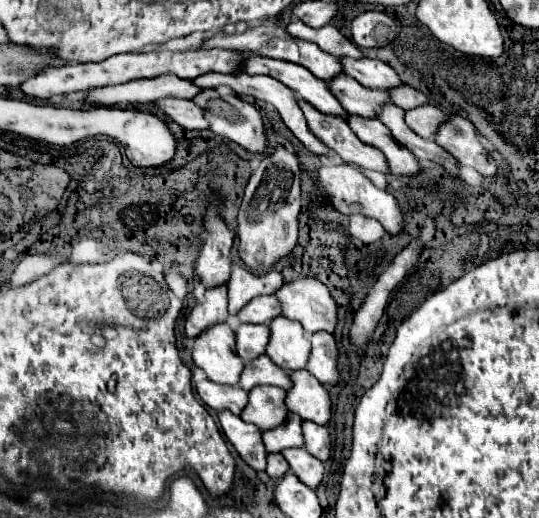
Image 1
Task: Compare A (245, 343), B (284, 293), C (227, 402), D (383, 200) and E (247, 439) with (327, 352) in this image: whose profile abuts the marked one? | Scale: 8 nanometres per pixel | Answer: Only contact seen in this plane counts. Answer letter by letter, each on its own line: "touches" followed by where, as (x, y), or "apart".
A: apart
B: touches (322, 331)
C: apart
D: apart
E: apart

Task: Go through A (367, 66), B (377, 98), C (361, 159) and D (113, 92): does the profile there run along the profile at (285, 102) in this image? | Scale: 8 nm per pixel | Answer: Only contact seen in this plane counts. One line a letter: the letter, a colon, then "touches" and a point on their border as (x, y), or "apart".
A: apart
B: apart
C: touches (309, 128)
D: touches (196, 85)

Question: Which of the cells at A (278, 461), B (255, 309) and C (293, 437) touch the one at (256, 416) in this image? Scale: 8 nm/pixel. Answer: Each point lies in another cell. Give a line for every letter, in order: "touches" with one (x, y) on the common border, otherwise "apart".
A: apart
B: apart
C: touches (278, 425)

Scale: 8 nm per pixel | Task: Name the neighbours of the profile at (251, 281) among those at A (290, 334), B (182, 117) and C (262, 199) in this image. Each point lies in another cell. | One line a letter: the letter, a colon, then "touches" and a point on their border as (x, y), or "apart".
A: apart
B: apart
C: touches (257, 272)

